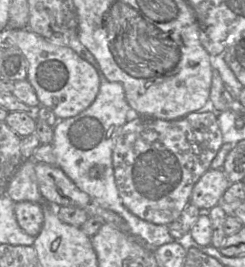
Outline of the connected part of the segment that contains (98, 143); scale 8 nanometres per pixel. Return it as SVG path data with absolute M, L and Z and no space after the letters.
M78 37L72 39L67 47L70 47L96 69L100 79L100 89L96 99L87 109L74 117L59 120L54 126L52 147L57 159L57 166L81 191L97 201L102 208L111 210L121 216L128 224L129 233L142 243L151 248L158 248L173 242L174 239L170 235L168 225L158 225L145 221L131 213L123 205L115 182L112 153L117 137L127 121L141 115L129 106L124 87L118 82L110 82L106 79L95 57L79 41Z

